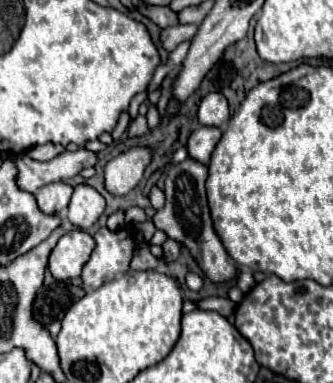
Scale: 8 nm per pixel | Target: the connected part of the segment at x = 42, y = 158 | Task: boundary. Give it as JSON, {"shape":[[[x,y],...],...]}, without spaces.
{"shape":[[[41,144],[41,146],[29,148],[27,156],[33,160],[39,160],[39,162],[47,162],[47,160],[53,160],[55,156],[59,156],[63,152],[65,152],[65,148],[61,144]]]}

